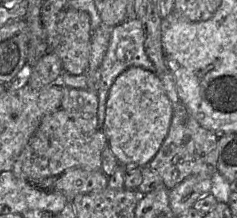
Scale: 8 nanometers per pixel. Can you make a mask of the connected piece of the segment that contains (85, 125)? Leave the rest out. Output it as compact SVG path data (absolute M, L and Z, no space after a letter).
M64 88L61 108L73 119L82 133L91 134L99 128L96 90Z

